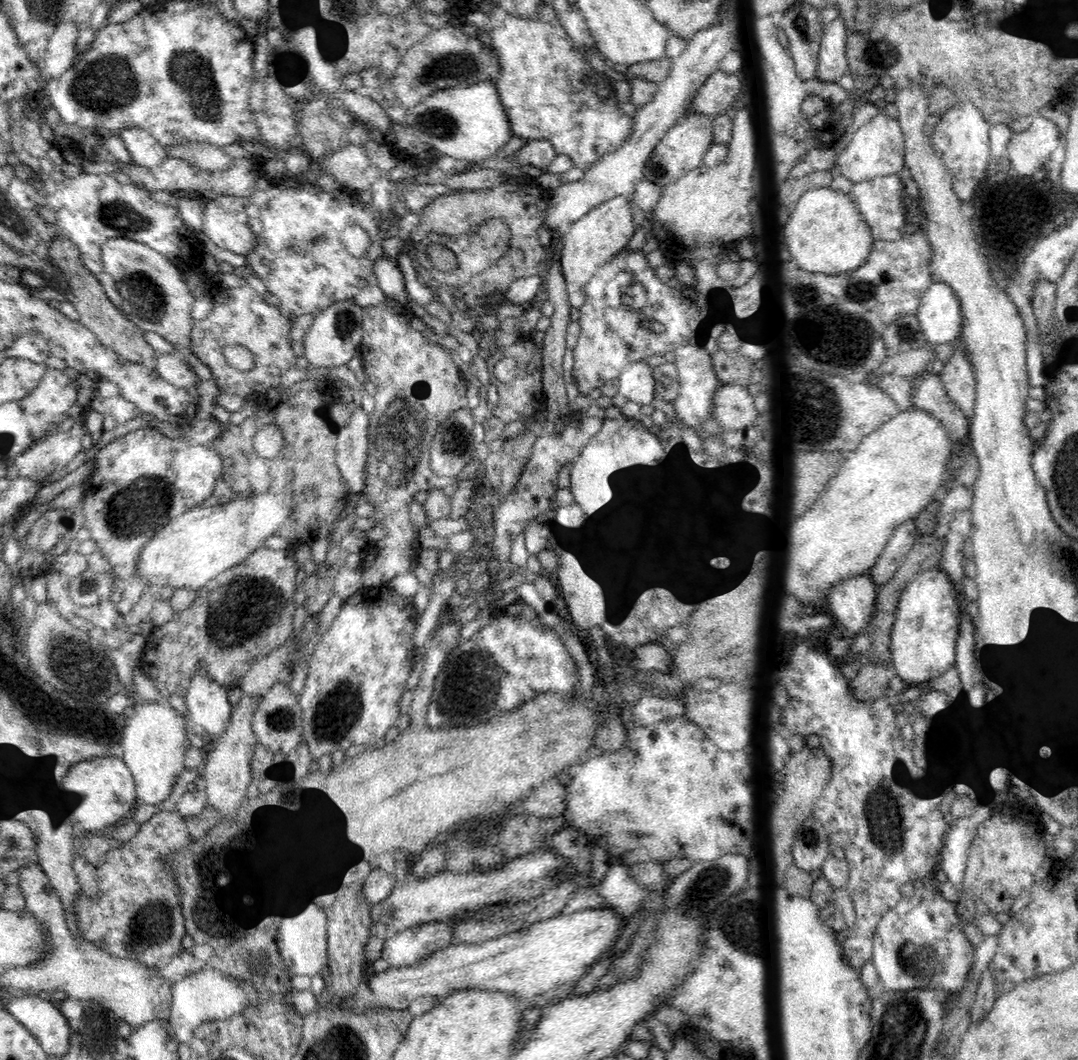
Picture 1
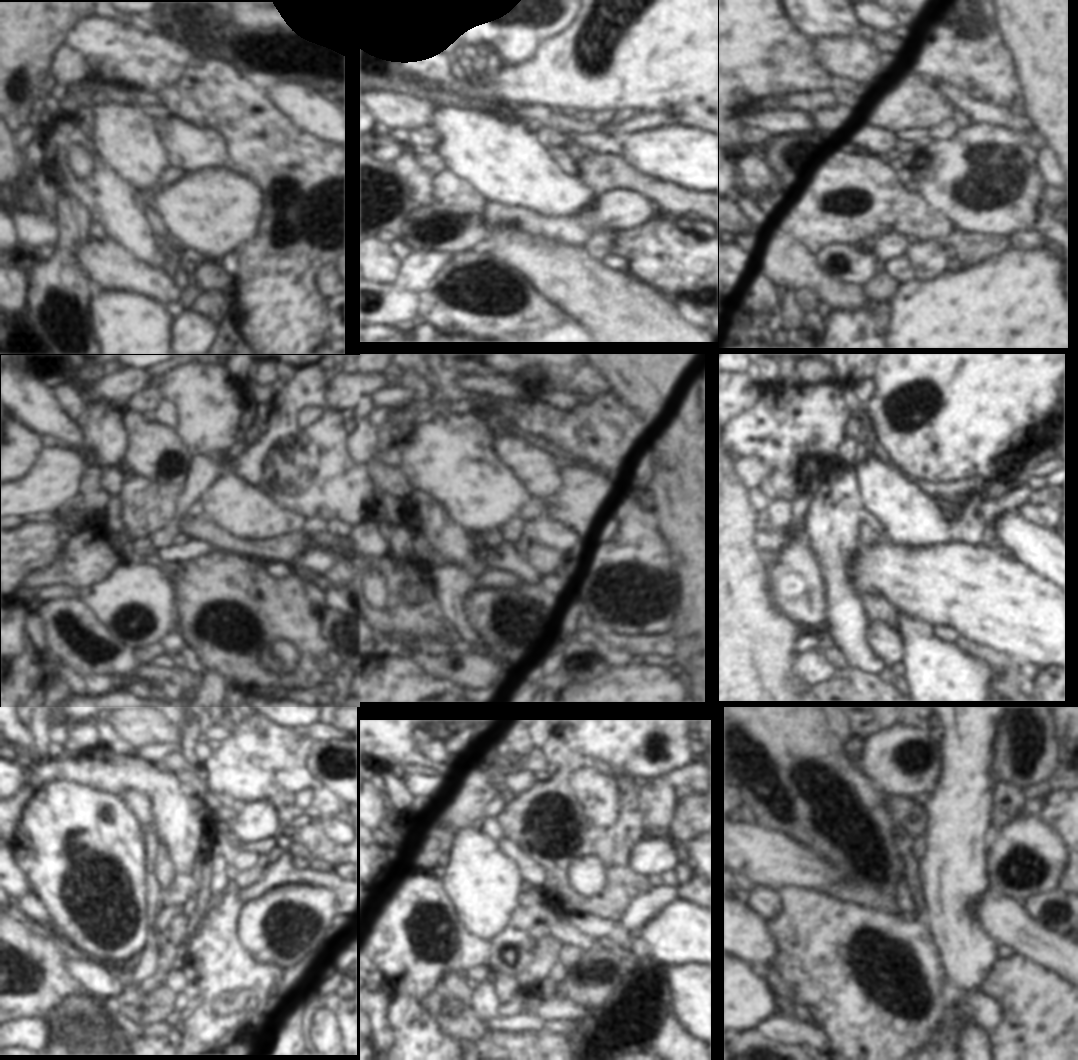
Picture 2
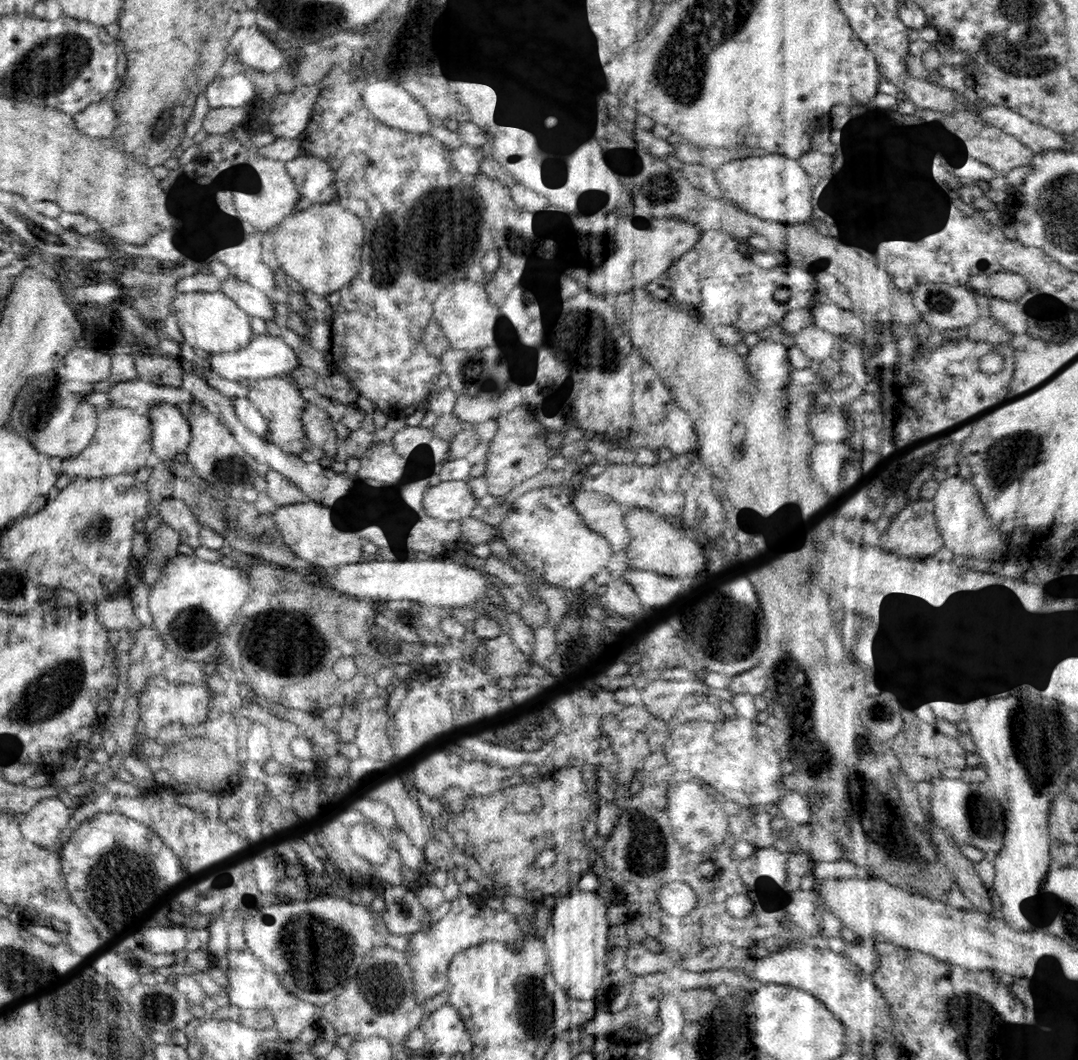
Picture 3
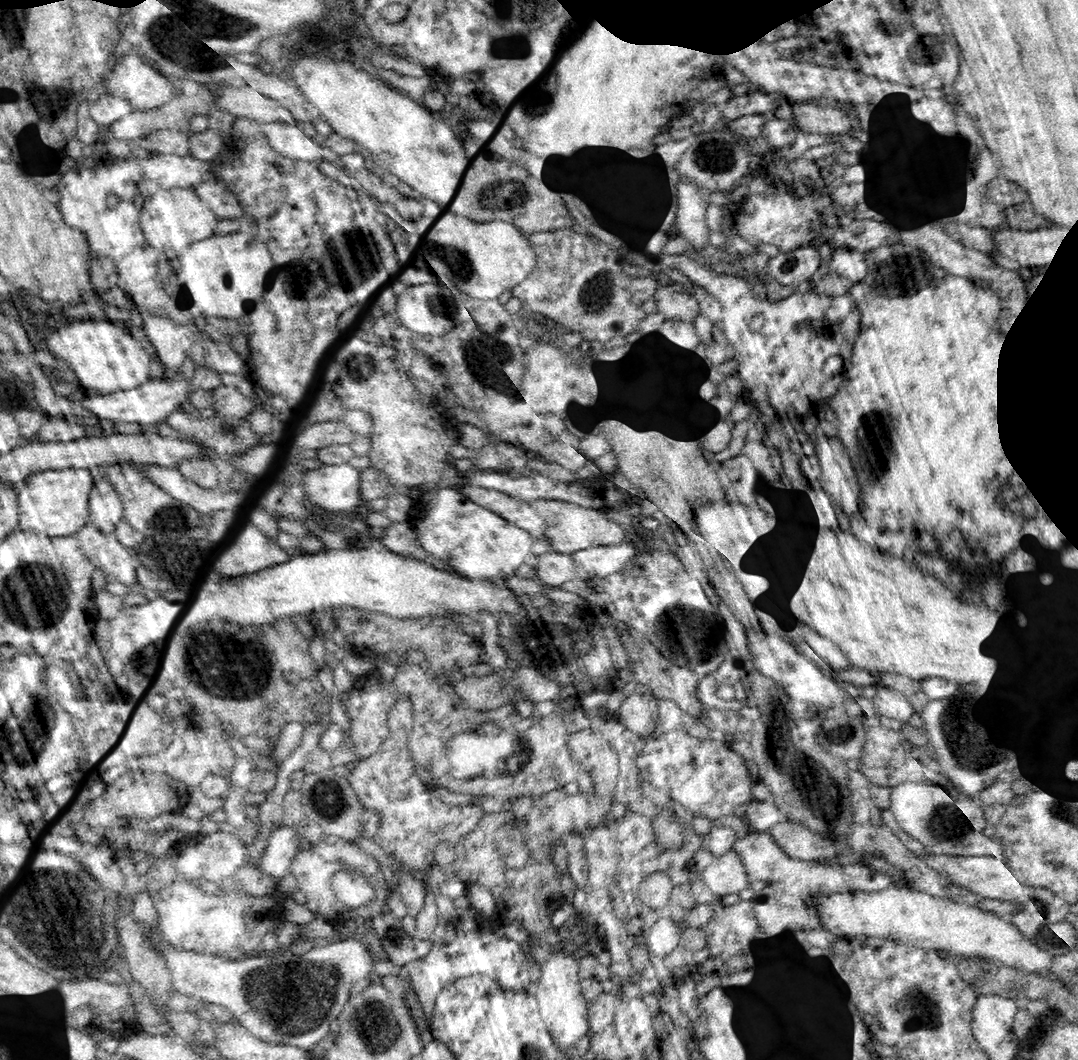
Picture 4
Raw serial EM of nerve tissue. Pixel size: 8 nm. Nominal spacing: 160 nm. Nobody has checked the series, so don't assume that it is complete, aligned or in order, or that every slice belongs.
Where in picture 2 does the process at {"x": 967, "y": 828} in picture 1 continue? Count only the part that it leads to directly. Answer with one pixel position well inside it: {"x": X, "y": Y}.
{"x": 873, "y": 139}

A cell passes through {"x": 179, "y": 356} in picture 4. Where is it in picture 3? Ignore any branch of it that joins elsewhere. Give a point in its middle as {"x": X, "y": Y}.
{"x": 255, "y": 304}

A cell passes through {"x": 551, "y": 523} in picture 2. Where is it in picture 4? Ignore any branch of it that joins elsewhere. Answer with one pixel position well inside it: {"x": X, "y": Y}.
{"x": 593, "y": 563}

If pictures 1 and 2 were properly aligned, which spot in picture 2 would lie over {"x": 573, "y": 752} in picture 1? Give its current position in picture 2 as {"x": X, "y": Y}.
{"x": 734, "y": 509}

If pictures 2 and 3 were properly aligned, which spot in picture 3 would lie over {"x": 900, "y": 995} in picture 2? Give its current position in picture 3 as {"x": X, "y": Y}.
{"x": 987, "y": 1046}

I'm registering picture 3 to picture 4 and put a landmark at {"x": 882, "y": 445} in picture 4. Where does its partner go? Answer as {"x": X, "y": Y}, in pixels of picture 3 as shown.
{"x": 1010, "y": 477}

